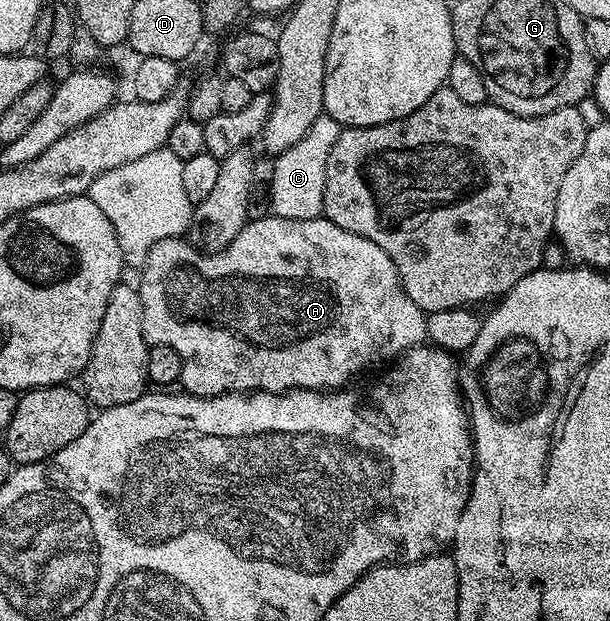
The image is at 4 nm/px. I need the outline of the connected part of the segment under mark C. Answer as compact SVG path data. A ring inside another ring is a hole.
M320 116L316 119L316 123L312 123L308 135L300 139L300 143L292 143L288 151L277 154L270 184L270 207L273 216L301 221L323 216L322 204L324 203L324 179L328 167L328 151L332 151L342 130L343 126L337 116Z

